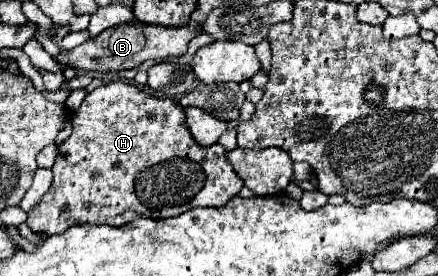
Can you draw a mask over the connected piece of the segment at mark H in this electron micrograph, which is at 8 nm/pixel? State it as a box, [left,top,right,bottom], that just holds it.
[28,81,244,235]

